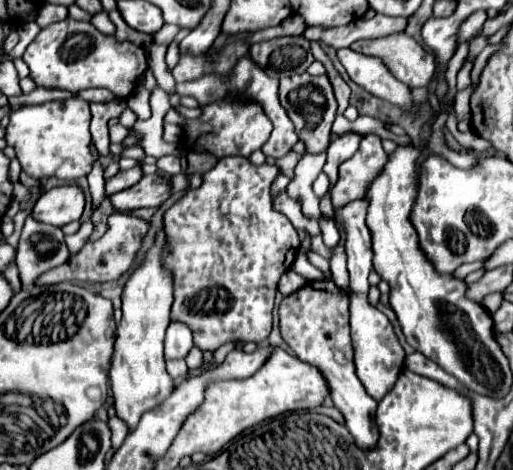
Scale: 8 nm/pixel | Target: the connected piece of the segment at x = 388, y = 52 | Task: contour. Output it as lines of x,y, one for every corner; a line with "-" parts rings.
396,33
380,39
360,39
354,41
350,49
380,57
388,65
390,73
410,89
428,87
436,73
434,55
406,33

